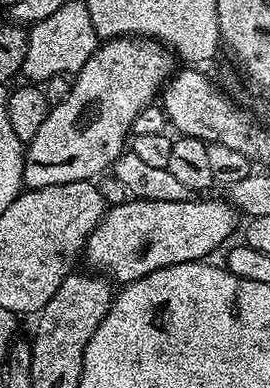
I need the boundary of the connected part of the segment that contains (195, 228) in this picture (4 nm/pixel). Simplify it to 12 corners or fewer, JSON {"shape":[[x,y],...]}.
{"shape":[[125,199],[87,268],[137,281],[202,261],[236,229],[227,200]]}

